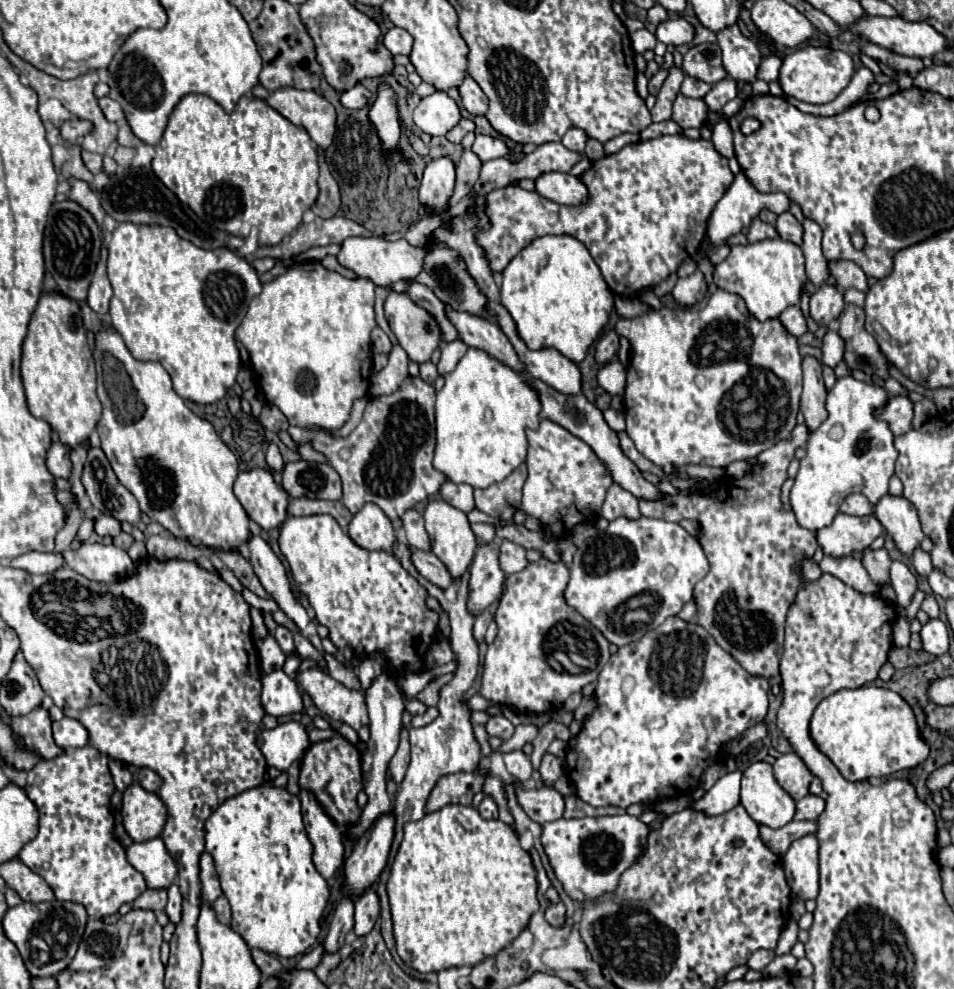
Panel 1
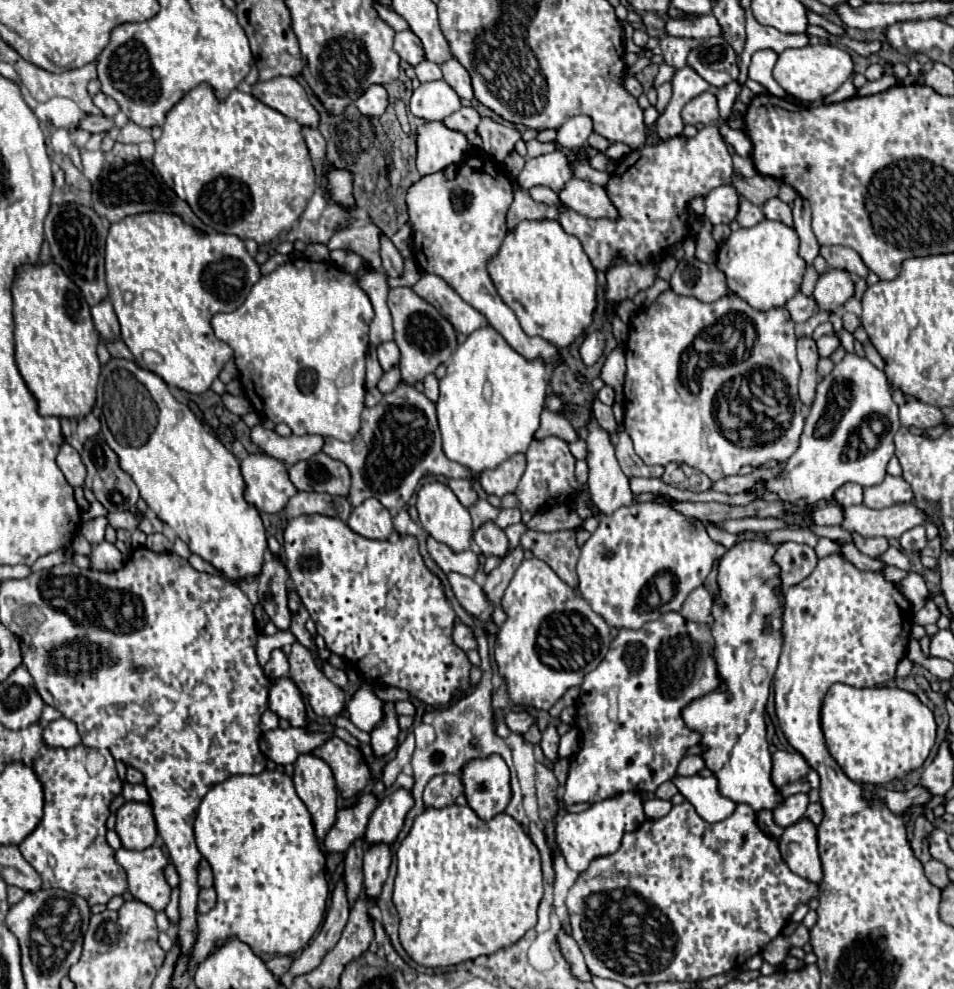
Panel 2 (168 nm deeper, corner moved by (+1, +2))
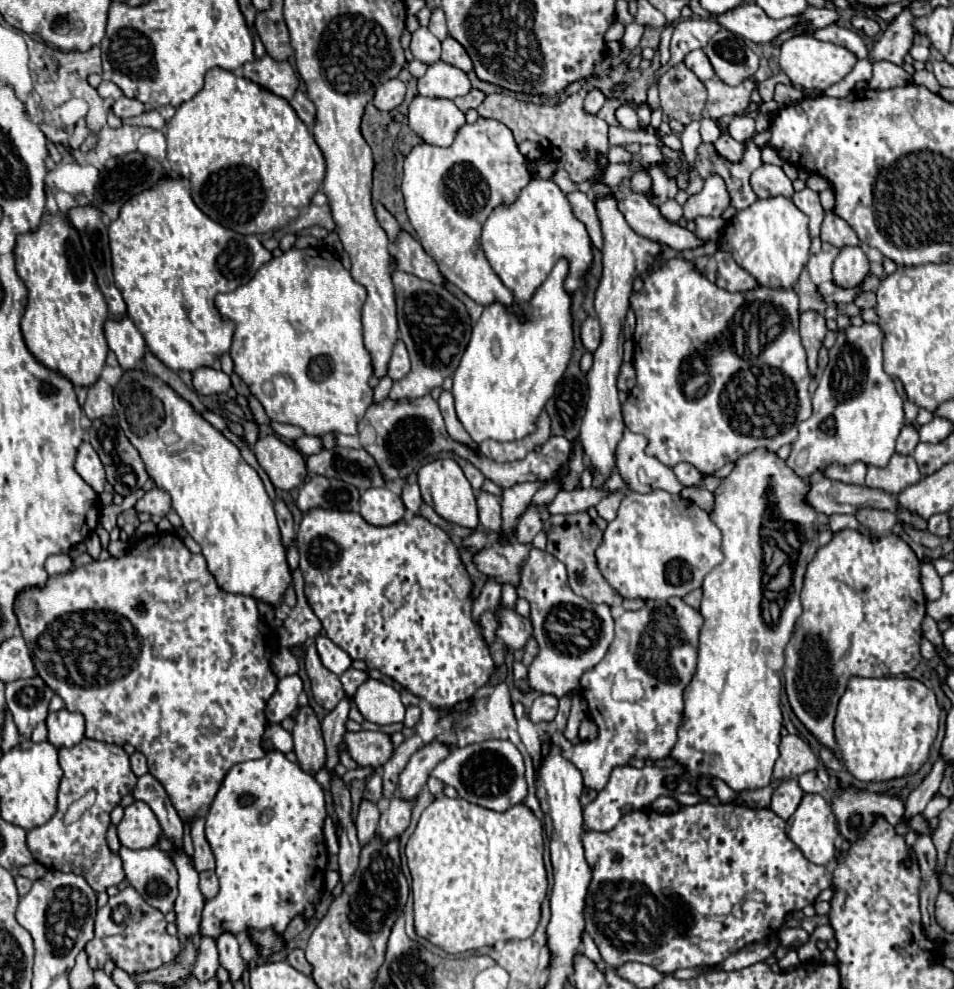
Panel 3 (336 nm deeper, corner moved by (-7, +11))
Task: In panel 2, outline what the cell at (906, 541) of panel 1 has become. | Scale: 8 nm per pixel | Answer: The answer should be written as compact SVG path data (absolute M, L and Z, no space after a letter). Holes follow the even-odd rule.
M885 476L885 480L877 486L863 488L863 504L869 508L887 508L899 502L909 502L913 500L911 486L901 478L901 476Z

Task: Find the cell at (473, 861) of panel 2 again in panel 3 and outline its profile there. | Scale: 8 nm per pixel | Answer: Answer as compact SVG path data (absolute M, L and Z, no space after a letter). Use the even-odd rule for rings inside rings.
M435 797L435 801L421 813L417 829L405 847L413 879L415 933L453 955L493 945L499 939L531 937L541 919L541 903L547 895L543 847L543 825L525 805L515 805L503 813L495 813L461 797Z

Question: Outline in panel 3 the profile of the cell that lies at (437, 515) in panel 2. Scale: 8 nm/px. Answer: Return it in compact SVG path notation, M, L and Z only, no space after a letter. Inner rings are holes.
M439 459L439 461L423 465L417 473L417 479L419 479L419 489L421 489L423 501L427 505L431 505L441 519L461 525L461 527L467 527L467 529L477 529L479 517L477 517L473 489L469 485L469 481L465 479L461 467L453 459Z

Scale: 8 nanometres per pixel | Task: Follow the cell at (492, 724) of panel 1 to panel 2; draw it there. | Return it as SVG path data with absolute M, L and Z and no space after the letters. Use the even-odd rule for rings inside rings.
M509 712L509 714L505 716L505 722L507 722L507 726L509 726L511 732L515 732L515 734L525 734L537 720L535 720L535 716L531 716L529 712Z

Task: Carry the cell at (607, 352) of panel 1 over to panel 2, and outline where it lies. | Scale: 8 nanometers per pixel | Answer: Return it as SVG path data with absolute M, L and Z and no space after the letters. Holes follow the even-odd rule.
M593 330L581 342L579 354L581 354L583 362L587 366L591 366L591 364L595 364L599 360L599 356L603 354L603 348L605 348L605 336L603 336L603 332L601 330Z

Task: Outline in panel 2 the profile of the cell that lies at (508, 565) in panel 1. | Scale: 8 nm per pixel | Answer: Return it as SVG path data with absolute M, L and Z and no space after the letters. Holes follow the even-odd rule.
M485 522L481 524L475 532L473 532L473 542L475 546L487 556L487 554L495 554L495 556L505 556L507 554L507 536L505 532L495 524L495 522Z

